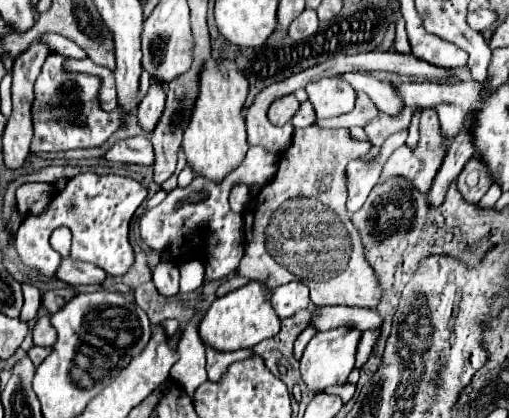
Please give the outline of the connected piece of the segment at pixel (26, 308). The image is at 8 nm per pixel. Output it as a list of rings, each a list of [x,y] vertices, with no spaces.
[[[23,283],[23,295],[25,295],[25,305],[23,305],[19,317],[21,319],[29,317],[29,321],[35,321],[39,317],[39,309],[43,307],[41,305],[41,291],[35,285]]]

